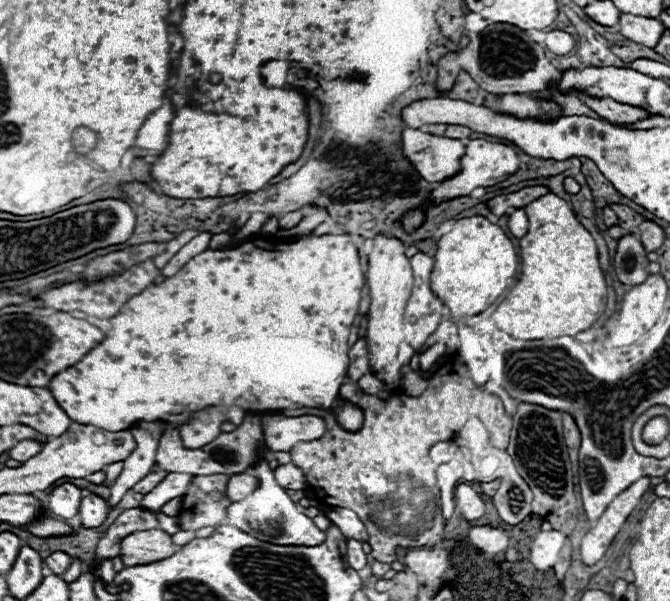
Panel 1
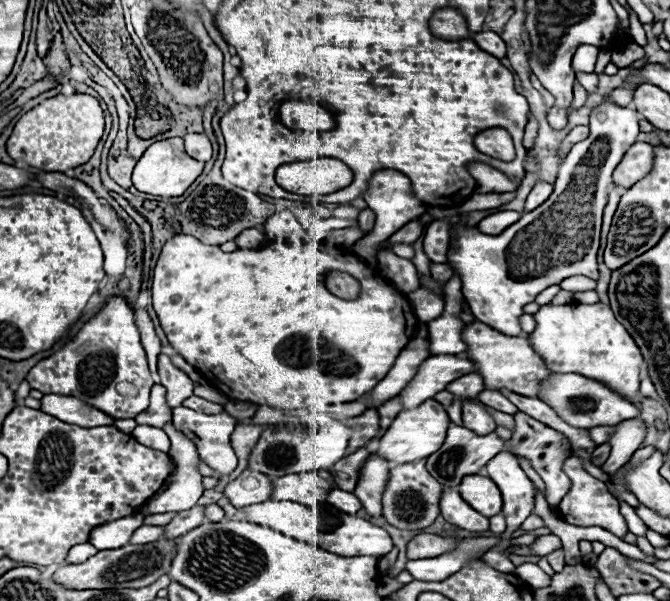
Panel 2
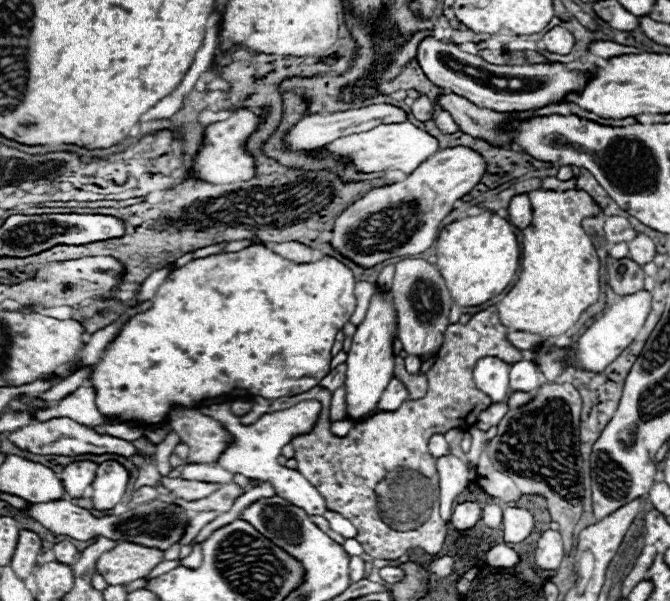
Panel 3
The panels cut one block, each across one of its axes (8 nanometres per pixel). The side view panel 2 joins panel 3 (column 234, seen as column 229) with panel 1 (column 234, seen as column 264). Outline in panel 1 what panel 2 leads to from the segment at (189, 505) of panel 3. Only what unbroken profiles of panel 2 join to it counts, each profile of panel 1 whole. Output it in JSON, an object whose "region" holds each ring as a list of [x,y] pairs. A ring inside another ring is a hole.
{"region":[[[242,472],[242,474],[234,474],[230,476],[230,486],[228,486],[228,494],[232,502],[244,500],[246,496],[250,496],[254,490],[258,488],[258,478],[250,472]]]}

